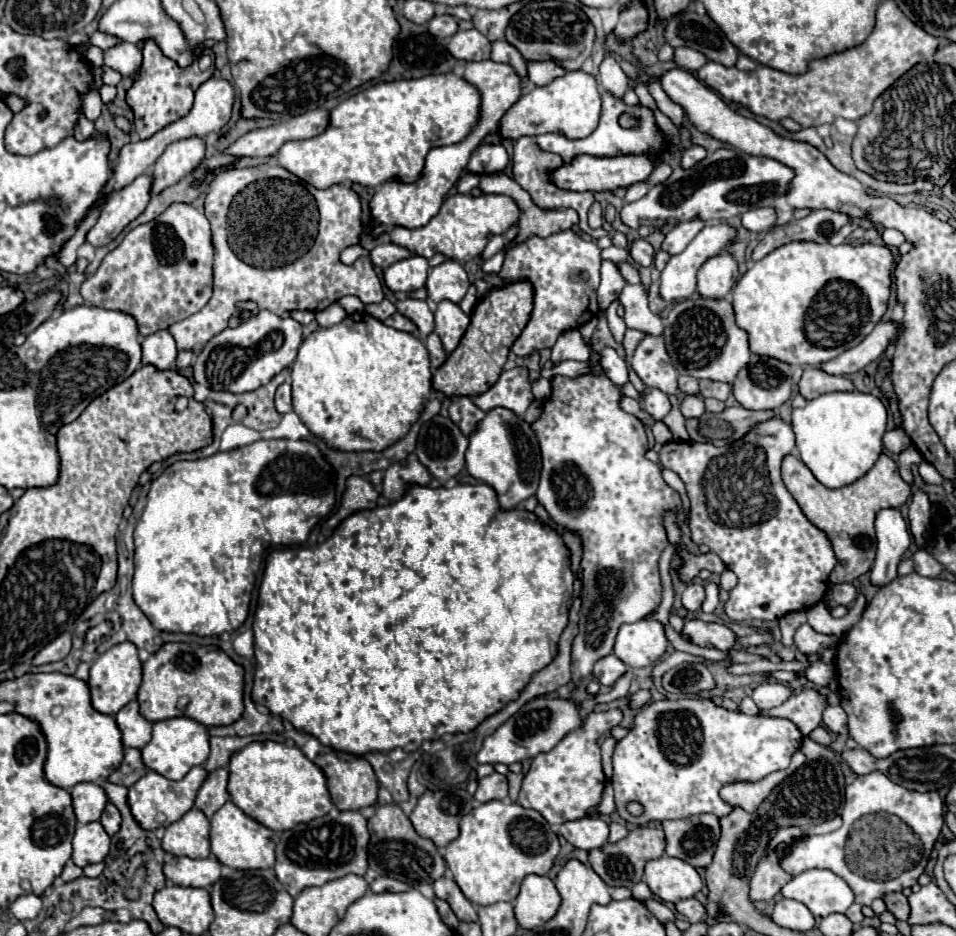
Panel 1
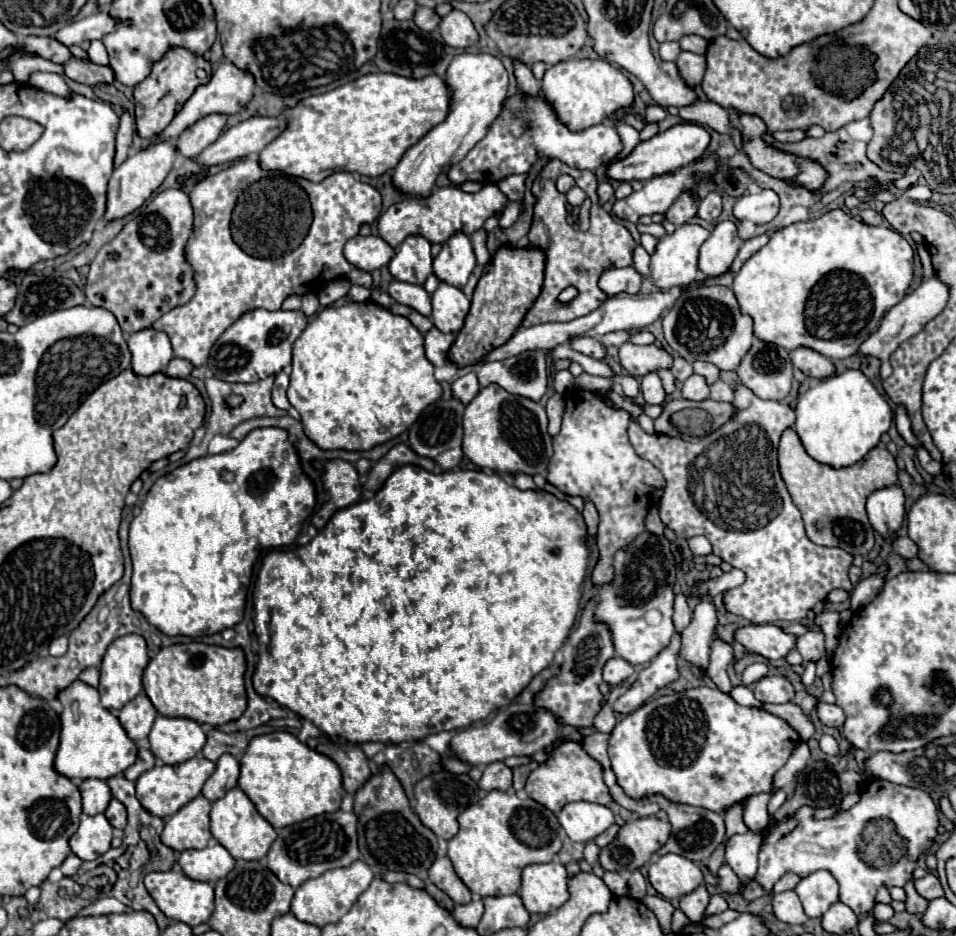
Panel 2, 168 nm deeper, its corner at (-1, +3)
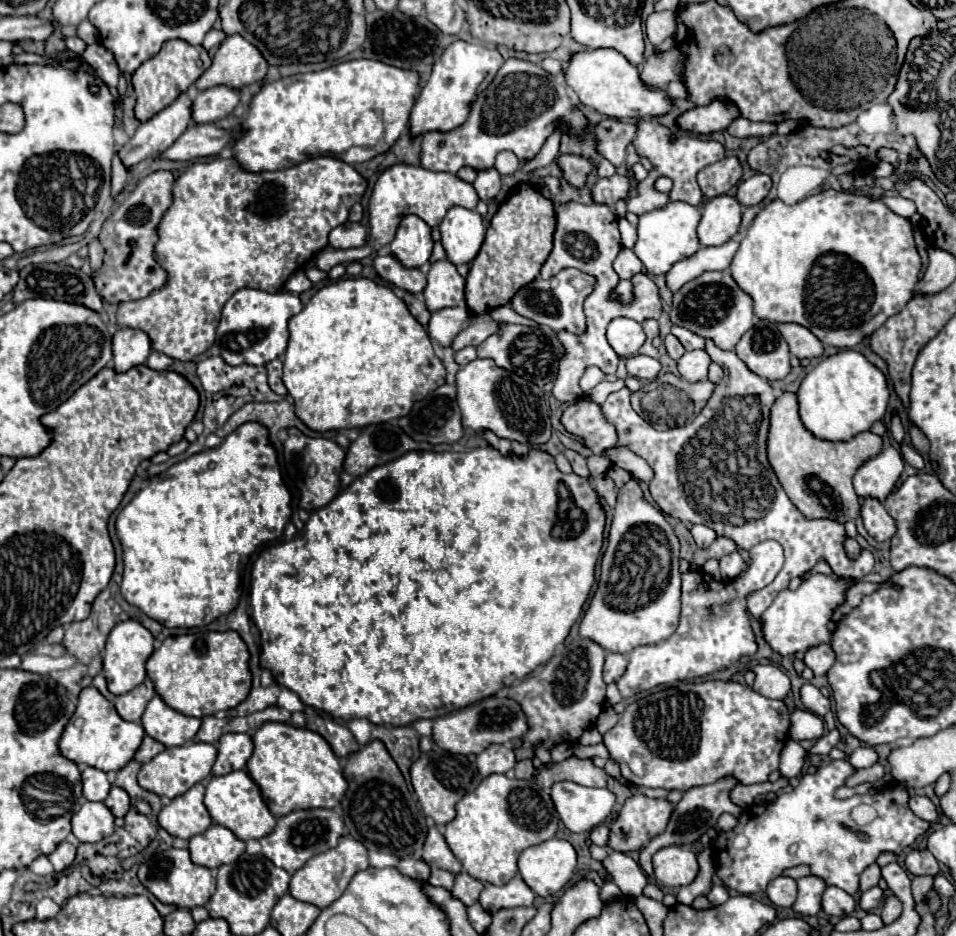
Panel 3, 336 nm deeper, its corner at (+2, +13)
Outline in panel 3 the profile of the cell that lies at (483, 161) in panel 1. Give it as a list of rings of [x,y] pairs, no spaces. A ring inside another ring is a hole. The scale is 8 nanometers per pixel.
[[[506,59],[496,79],[472,101],[468,119],[458,129],[452,129],[450,133],[422,133],[420,165],[430,171],[448,173],[456,173],[466,165],[482,171],[494,167],[496,155],[504,149],[512,151],[518,159],[530,159],[554,131],[558,117],[570,125],[572,135],[580,135],[590,125],[566,97],[566,83],[562,77],[546,73],[538,63]]]

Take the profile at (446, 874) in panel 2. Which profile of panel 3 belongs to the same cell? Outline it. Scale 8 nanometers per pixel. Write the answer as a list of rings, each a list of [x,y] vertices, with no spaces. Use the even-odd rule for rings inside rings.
[[[432,827],[428,831],[426,843],[424,843],[424,857],[422,857],[430,867],[440,867],[446,869],[450,873],[460,873],[462,865],[460,861],[454,857],[454,853],[450,851],[450,847],[444,841],[444,835]]]

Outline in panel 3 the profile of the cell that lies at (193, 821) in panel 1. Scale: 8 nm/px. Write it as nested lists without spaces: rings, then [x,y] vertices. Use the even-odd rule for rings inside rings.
[[[196,783],[184,795],[178,795],[166,805],[160,815],[158,823],[166,829],[172,837],[190,839],[198,833],[204,833],[210,825],[210,813],[204,807],[204,785]]]

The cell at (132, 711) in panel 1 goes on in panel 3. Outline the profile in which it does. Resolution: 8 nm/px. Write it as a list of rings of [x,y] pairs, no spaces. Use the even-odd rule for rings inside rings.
[[[138,685],[136,689],[128,691],[126,695],[120,695],[114,703],[118,715],[126,721],[140,721],[148,701],[154,697],[154,693],[150,689],[146,689],[146,685]]]

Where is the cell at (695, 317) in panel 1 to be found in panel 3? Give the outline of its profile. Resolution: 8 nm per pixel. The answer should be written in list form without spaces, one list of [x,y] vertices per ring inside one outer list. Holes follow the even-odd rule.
[[[706,271],[674,293],[670,319],[672,323],[702,335],[704,339],[712,337],[720,349],[730,351],[740,341],[740,337],[754,325],[752,299],[736,285],[730,271]]]

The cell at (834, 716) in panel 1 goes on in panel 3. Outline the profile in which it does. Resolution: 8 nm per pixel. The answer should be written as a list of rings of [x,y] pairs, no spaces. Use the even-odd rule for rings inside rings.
[[[804,683],[804,685],[802,685],[802,689],[800,689],[800,701],[802,701],[802,705],[804,705],[810,713],[814,713],[814,715],[824,717],[824,715],[830,711],[830,701],[828,701],[828,697],[824,697],[824,695],[820,693],[820,689],[814,687],[812,683]]]

